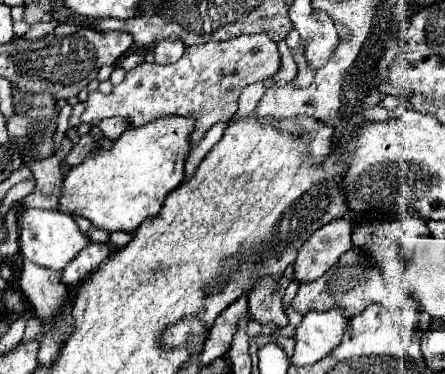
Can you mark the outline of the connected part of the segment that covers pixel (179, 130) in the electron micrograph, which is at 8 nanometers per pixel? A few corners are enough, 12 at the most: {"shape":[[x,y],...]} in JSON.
{"shape":[[192,118],[128,128],[68,172],[60,210],[138,230],[184,180]]}

